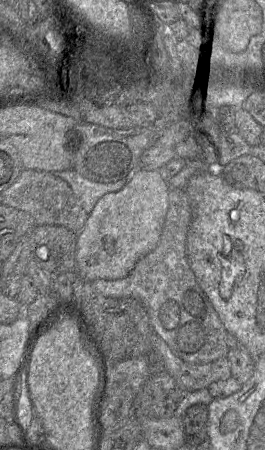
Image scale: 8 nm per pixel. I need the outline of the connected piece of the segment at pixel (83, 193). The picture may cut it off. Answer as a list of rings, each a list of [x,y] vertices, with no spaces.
[[[74,169],[50,173],[69,184],[79,204],[89,214],[102,196],[122,189],[131,180],[134,171],[130,171],[125,178],[110,183],[92,181]]]

